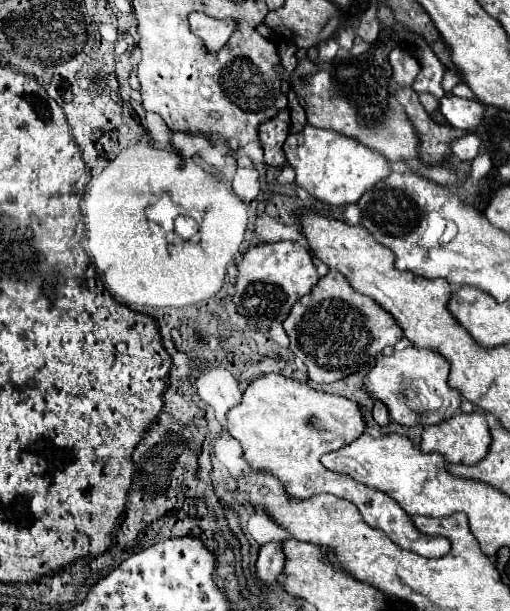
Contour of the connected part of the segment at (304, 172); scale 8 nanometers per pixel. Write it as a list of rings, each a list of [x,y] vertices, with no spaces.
[[[308,124],[296,138],[296,146],[284,148],[286,160],[296,172],[296,184],[328,206],[340,208],[346,204],[356,204],[366,190],[374,188],[376,182],[388,178],[392,172],[390,162],[380,152],[374,152],[340,132],[314,128]]]

